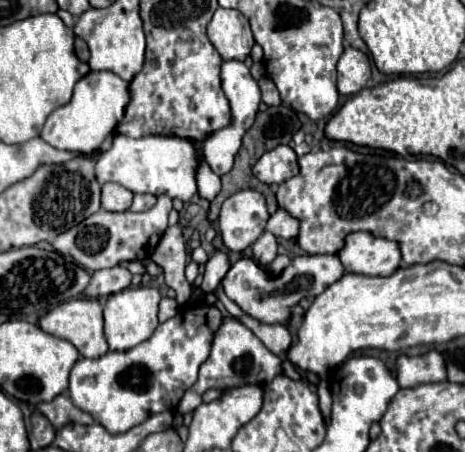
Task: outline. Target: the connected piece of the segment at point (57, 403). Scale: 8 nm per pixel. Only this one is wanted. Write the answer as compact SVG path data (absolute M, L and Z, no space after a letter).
M60 393L58 397L54 397L54 399L48 401L48 403L40 403L38 409L40 409L40 413L42 413L44 417L48 417L48 421L50 421L56 429L60 429L60 427L66 425L66 423L82 423L82 425L92 425L92 423L94 423L92 415L76 409L66 393Z

